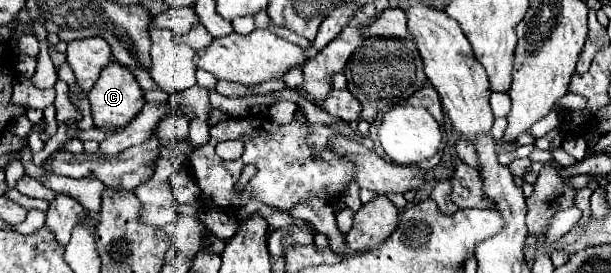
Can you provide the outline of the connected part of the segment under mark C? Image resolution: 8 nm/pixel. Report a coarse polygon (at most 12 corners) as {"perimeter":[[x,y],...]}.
{"perimeter":[[115,59],[89,91],[97,127],[125,127],[143,107],[135,75]]}

